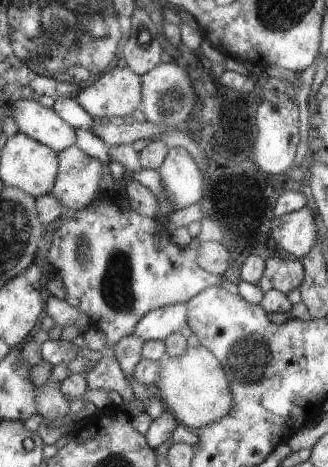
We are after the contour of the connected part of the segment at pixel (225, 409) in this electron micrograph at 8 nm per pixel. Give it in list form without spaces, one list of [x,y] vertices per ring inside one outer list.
[[[204,346],[186,348],[180,356],[170,356],[168,352],[158,360],[160,374],[156,380],[159,396],[164,410],[171,413],[181,428],[197,432],[209,423],[221,420],[232,409],[234,398],[231,394],[231,382],[220,365],[219,358]]]

